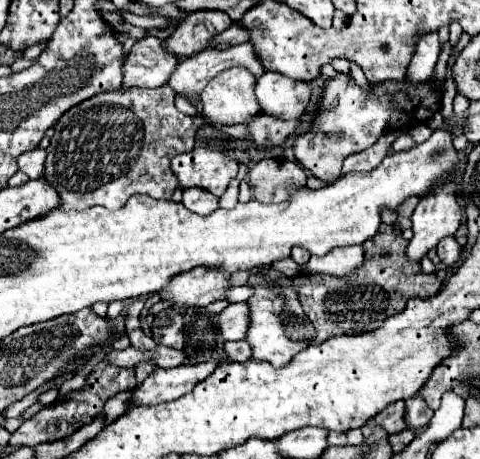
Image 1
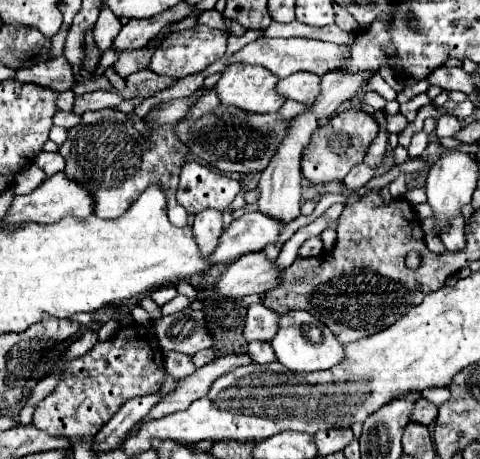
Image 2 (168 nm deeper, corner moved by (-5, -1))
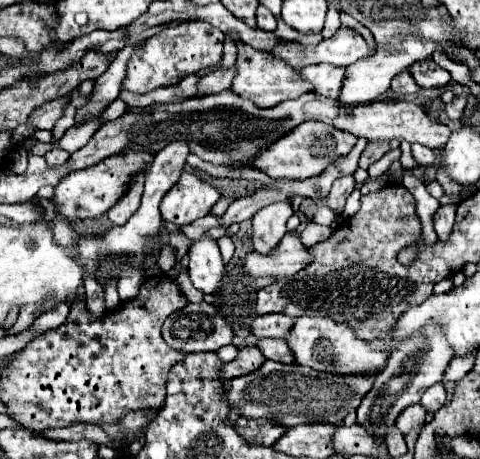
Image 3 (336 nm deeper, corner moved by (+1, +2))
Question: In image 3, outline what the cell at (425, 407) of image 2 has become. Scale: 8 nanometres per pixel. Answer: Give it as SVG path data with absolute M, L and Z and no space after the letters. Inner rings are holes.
M436 383L434 387L430 387L430 389L426 389L426 391L424 391L424 395L422 395L422 401L420 401L420 403L426 407L426 411L438 411L438 409L442 407L444 399L446 399L444 385L442 385L442 383Z

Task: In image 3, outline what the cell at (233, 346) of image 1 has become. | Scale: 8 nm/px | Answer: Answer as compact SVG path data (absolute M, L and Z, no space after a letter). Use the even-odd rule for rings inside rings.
M260 339L260 351L264 351L266 359L280 361L280 363L296 363L294 355L290 355L290 347L284 339Z

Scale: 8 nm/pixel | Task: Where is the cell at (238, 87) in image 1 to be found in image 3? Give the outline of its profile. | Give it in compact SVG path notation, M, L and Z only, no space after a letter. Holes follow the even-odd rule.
M234 37L234 41L238 45L238 59L236 59L238 75L234 77L232 89L240 97L250 99L258 107L274 107L286 99L298 99L300 95L314 91L314 87L310 87L310 83L306 83L306 79L302 79L300 71L290 69L286 63L282 63L282 59L274 59L274 55L260 53L260 51L240 43L236 37Z

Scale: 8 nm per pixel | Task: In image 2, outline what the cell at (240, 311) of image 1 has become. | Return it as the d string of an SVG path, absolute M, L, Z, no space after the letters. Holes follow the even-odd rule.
M250 304L246 312L244 324L244 338L252 340L270 340L272 334L278 330L278 314L268 310L264 304Z

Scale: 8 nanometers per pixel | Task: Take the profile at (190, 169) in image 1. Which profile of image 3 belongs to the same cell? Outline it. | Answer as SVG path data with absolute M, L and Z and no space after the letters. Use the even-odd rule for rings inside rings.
M184 171L180 181L164 195L160 203L162 219L174 225L188 225L204 215L220 199L218 189L202 181L194 171Z

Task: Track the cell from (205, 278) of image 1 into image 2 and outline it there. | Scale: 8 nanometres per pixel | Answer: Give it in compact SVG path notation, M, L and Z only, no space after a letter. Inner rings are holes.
M244 254L232 262L214 282L214 292L224 298L242 298L248 294L264 294L278 284L280 272L274 262L262 254Z

